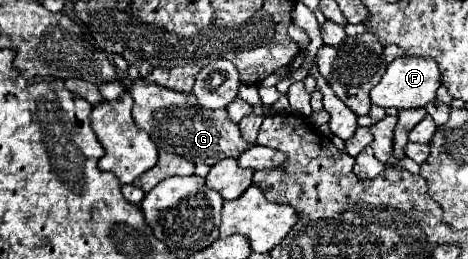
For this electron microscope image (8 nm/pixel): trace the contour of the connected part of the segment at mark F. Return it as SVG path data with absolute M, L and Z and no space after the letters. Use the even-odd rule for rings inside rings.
M399 57L389 63L387 73L383 75L381 83L373 87L371 101L379 107L395 107L395 109L411 109L411 107L425 107L429 101L435 99L435 93L441 85L441 73L435 59L425 57Z

